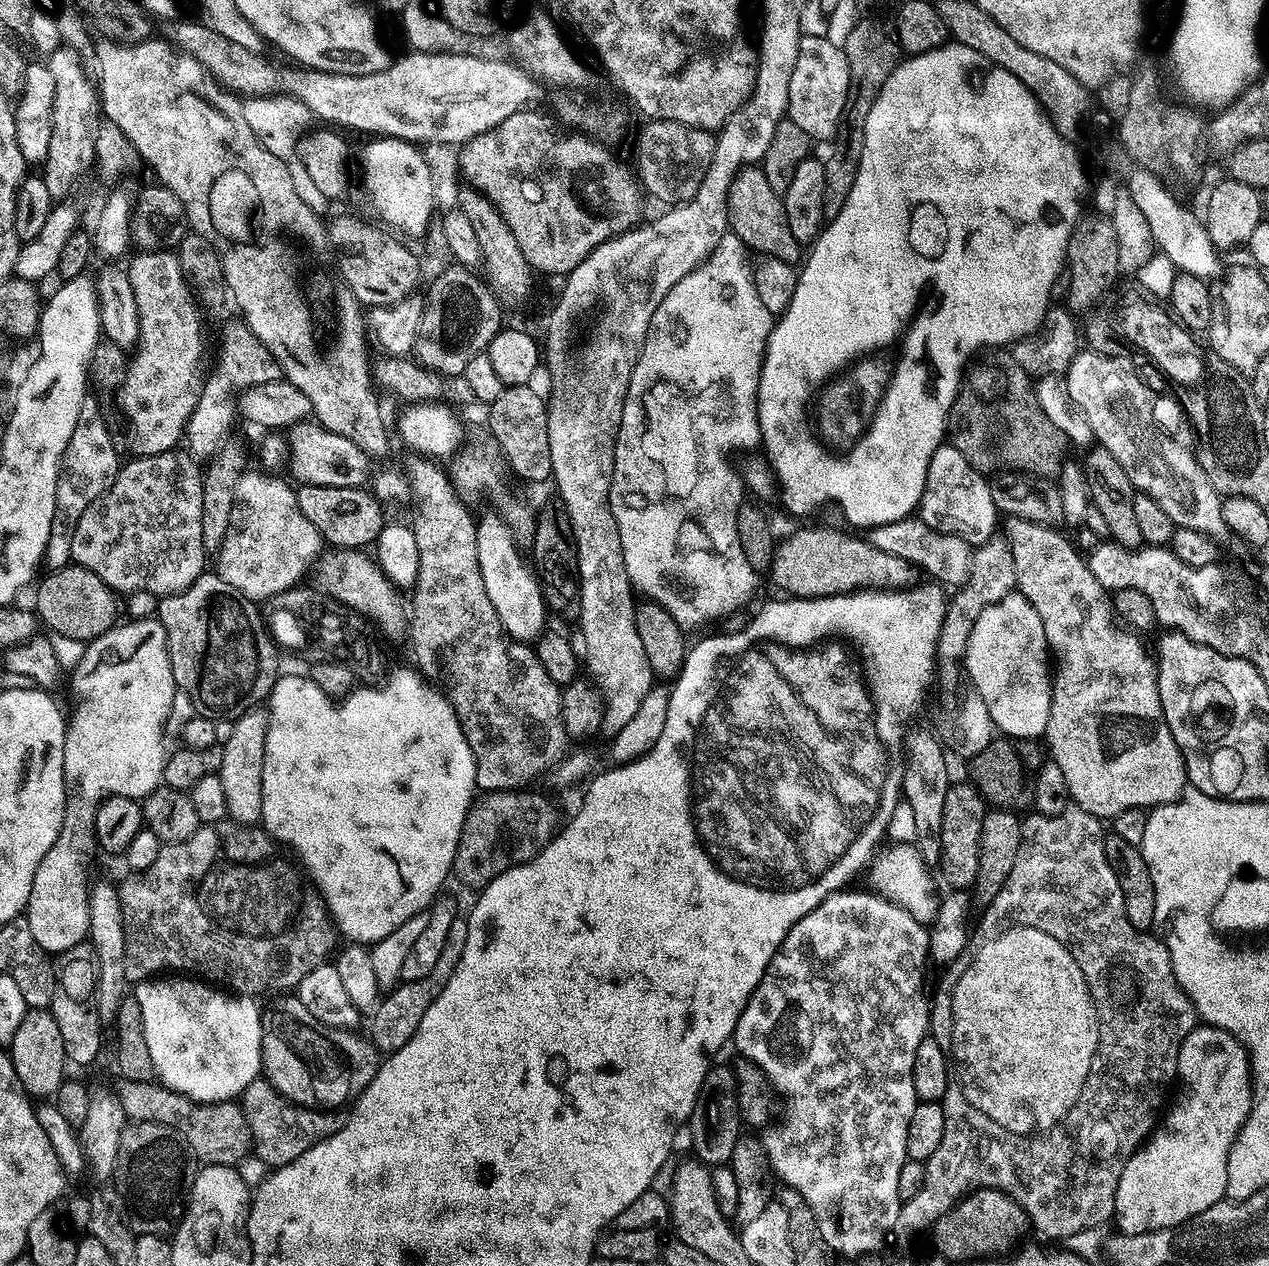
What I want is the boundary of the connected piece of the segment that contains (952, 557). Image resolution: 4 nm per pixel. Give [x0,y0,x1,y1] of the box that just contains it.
[870,518,973,586]

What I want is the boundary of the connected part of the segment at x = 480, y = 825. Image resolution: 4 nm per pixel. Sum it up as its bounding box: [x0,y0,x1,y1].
[451,790,556,890]

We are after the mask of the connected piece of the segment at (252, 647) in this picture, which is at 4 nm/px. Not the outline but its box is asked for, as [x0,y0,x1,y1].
[158,570,280,722]

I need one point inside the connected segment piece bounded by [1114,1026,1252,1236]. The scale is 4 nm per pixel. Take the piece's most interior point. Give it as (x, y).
(1180, 1170)

